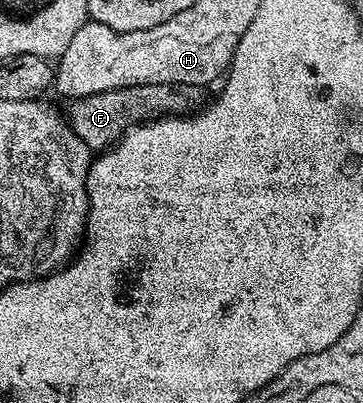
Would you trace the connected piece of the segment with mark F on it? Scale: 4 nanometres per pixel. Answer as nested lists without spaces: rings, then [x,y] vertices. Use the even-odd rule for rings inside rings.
[[[137,84],[131,87],[119,87],[116,90],[102,91],[100,94],[85,95],[83,98],[76,98],[70,103],[71,107],[65,110],[67,125],[92,152],[102,152],[115,145],[128,130],[142,126],[144,122],[154,122],[161,118],[172,116],[190,116],[204,105],[204,87],[193,84]]]

